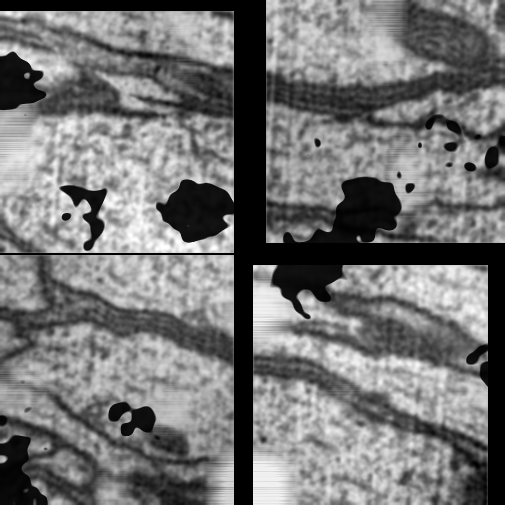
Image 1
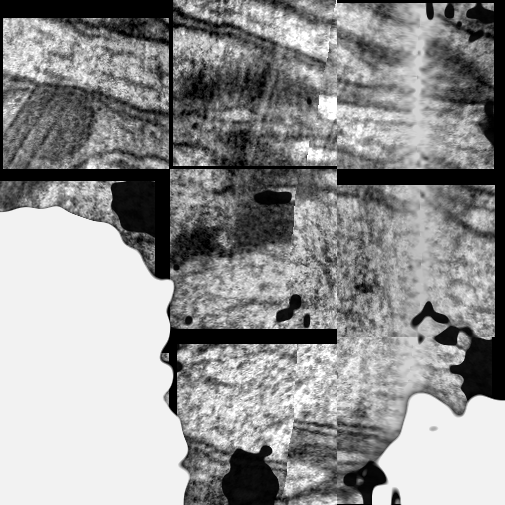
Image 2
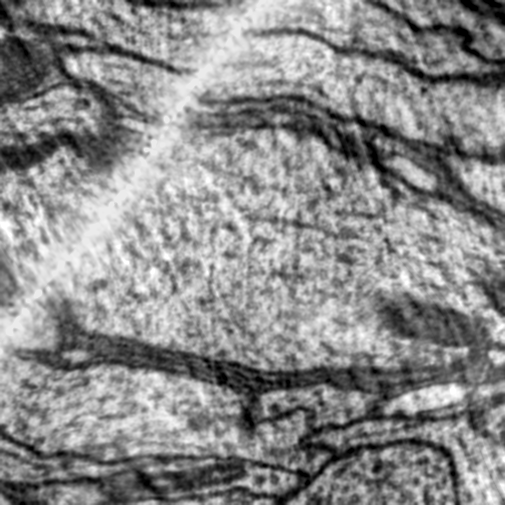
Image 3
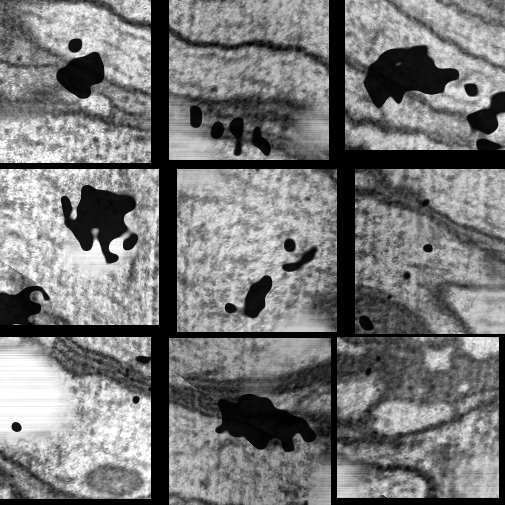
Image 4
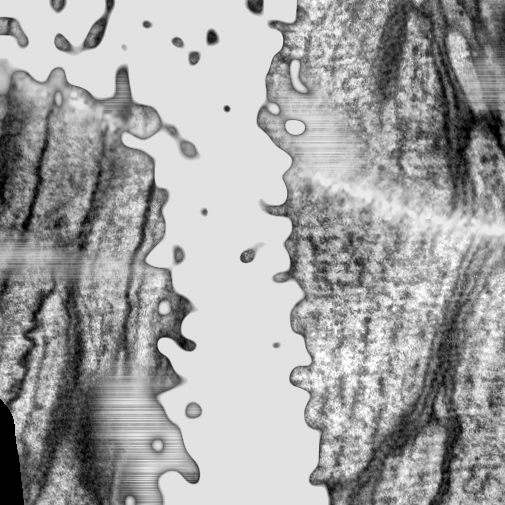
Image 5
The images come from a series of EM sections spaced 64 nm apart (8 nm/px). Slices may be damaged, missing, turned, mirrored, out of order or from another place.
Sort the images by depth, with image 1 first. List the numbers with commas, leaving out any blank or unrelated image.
1, 4, 3, 5, 2

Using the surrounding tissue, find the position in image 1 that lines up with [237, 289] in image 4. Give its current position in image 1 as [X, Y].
[342, 1]

